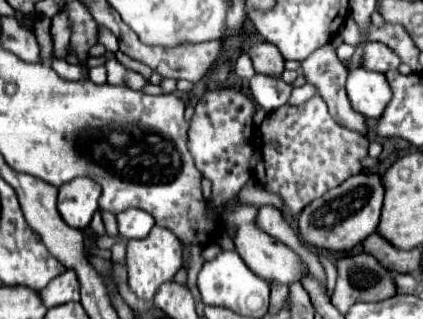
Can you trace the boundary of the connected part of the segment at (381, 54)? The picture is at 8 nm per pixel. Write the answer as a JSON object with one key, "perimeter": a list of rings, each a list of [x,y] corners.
{"perimeter":[[[369,42],[365,46],[363,64],[365,64],[365,68],[375,70],[375,72],[387,72],[387,70],[397,70],[401,64],[401,58],[385,44]]]}

